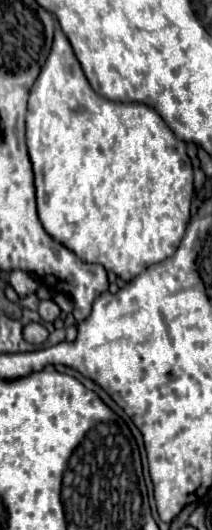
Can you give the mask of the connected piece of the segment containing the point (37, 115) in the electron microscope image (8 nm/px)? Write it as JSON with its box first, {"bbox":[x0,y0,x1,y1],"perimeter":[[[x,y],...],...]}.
{"bbox":[26,26,194,280],"perimeter":[[[56,26],[50,56],[48,56],[46,64],[42,66],[40,76],[36,78],[36,82],[30,90],[30,102],[28,102],[28,114],[26,114],[26,146],[28,146],[28,154],[30,154],[30,160],[32,160],[32,166],[34,166],[34,184],[36,184],[36,202],[38,202],[40,222],[42,222],[44,230],[56,242],[64,244],[80,260],[90,262],[90,264],[94,264],[94,262],[102,264],[106,270],[118,274],[122,280],[132,280],[134,276],[142,274],[142,270],[146,270],[148,266],[162,262],[176,252],[176,248],[178,248],[178,244],[184,236],[184,230],[188,226],[188,220],[190,220],[190,202],[192,202],[192,194],[194,194],[192,164],[190,164],[190,158],[186,154],[186,144],[172,134],[172,130],[162,122],[158,112],[152,110],[150,106],[112,102],[112,100],[98,96],[90,88],[86,76],[82,74],[82,68],[80,68],[80,64],[74,56],[74,50],[72,50],[68,38],[62,34],[62,30],[58,26]]]}

